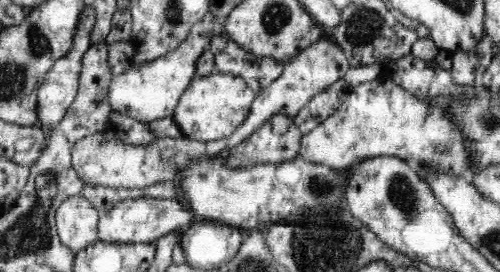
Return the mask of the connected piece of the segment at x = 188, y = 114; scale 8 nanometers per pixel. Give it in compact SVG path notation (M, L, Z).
M214 71L207 77L193 78L181 95L174 111L174 121L181 128L183 137L199 142L220 141L233 135L250 115L256 92L240 77Z

